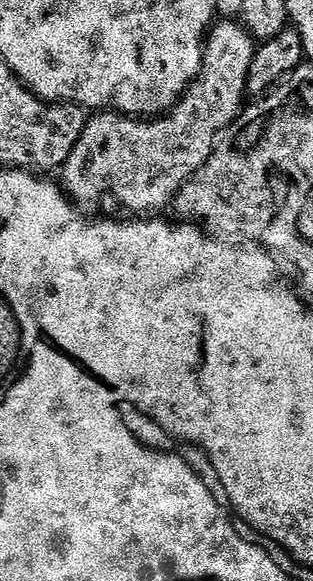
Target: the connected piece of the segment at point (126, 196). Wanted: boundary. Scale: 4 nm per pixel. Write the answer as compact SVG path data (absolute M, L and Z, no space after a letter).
M220 22L206 36L196 80L163 117L133 117L106 110L89 118L62 168L62 187L73 203L88 209L103 195L112 194L128 210L125 212L152 217L163 212L160 210L206 165L212 148L245 106L246 77L258 46L239 22Z

